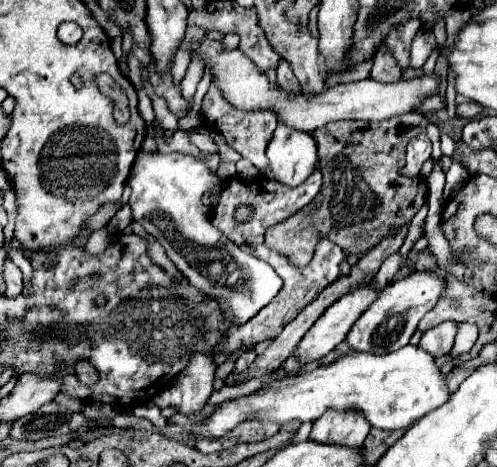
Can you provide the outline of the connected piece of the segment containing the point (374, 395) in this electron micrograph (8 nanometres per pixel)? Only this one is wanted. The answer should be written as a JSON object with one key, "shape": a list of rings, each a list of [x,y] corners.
{"shape":[[[404,345],[402,349],[386,355],[374,355],[374,353],[346,355],[344,359],[334,361],[332,365],[316,367],[314,371],[280,381],[276,383],[276,387],[268,391],[226,401],[220,409],[216,409],[208,417],[208,423],[204,427],[196,427],[190,431],[192,435],[190,445],[194,445],[196,437],[200,435],[220,437],[232,431],[240,421],[248,417],[256,417],[262,421],[276,421],[280,425],[292,419],[306,423],[316,421],[328,407],[358,409],[376,429],[410,429],[418,419],[426,417],[428,413],[444,405],[448,399],[450,391],[446,385],[446,377],[436,365],[436,357],[420,347]]]}

